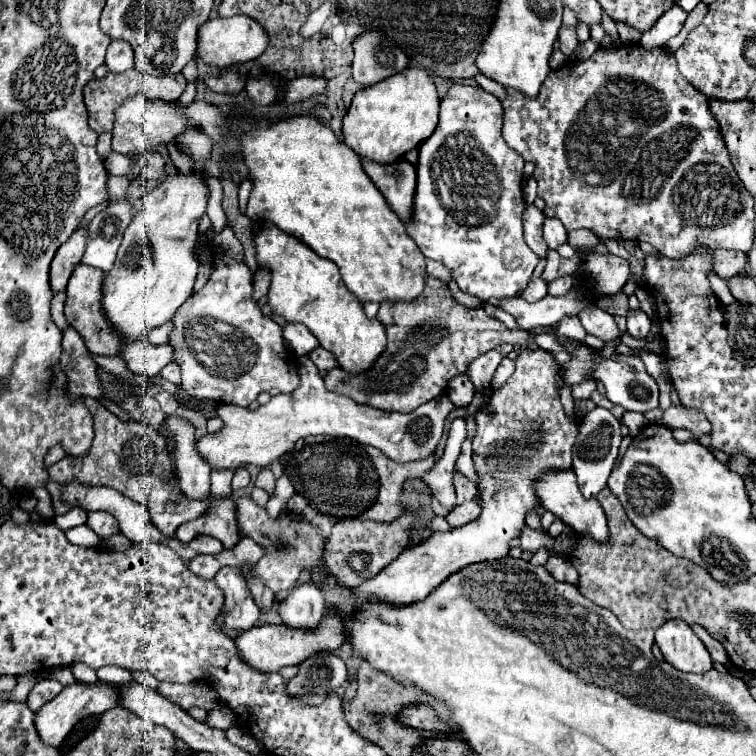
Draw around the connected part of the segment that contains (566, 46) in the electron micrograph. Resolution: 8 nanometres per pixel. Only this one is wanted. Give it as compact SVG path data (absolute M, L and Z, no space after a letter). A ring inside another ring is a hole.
M561 26L559 32L561 32L561 36L559 36L561 50L563 50L563 54L571 56L575 52L575 48L577 48L577 40L575 40L575 36L569 36L569 32L575 32L575 30L573 28L567 28L567 26Z

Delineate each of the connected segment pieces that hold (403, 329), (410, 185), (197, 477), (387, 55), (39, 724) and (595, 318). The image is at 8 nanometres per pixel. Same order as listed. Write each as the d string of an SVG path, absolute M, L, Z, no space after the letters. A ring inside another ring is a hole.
M427 276L425 290L419 300L397 304L381 302L377 320L387 330L387 348L373 362L373 366L361 374L351 374L343 368L335 368L327 372L323 380L327 390L387 412L411 412L417 406L437 398L445 392L451 378L467 370L469 360L475 360L477 356L501 344L523 348L529 342L537 340L541 348L555 355L561 366L569 358L565 347L554 334L541 333L533 338L525 330L509 330L499 320L487 316L483 308L465 308L455 302L447 284L433 276Z
M363 160L363 170L385 196L391 210L407 224L413 214L413 192L417 190L417 168L407 160L393 164L375 164Z
M165 416L165 428L173 436L173 456L177 464L179 486L189 498L203 500L209 494L209 474L211 468L197 456L197 436L195 426L183 416Z
M377 32L357 36L353 42L353 80L363 86L373 86L407 68L407 56L395 42Z
M73 682L69 686L63 688L63 692L59 692L57 698L53 698L51 702L47 702L35 716L35 728L41 736L41 740L45 744L51 744L51 746L59 746L65 736L69 734L69 730L85 716L91 716L91 714L103 714L111 708L117 708L119 706L119 698L121 698L121 686L119 684L109 684L109 682L91 682L91 684L85 684L85 682Z
M589 306L585 308L581 314L579 314L579 320L583 324L583 328L587 330L587 334L603 340L603 342L609 342L609 338L619 338L621 332L613 320L611 314L607 314L605 310L601 310L599 306Z

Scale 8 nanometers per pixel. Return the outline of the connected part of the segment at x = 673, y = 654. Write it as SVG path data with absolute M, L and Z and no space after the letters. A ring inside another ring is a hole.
M669 620L657 628L655 644L663 652L665 660L681 672L703 674L713 668L713 660L705 644L683 620Z

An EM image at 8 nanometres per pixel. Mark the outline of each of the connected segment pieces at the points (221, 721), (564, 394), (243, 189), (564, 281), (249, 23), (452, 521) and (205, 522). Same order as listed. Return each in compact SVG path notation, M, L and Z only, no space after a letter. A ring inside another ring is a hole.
M213 708L213 710L209 712L207 724L209 724L209 726L215 726L215 728L219 728L219 730L227 730L227 728L235 726L235 714L233 714L231 710Z
M564 385L560 391L561 403L564 406L567 416L573 416L574 414L574 399L571 395L571 386Z
M246 178L241 182L241 184L242 185L239 186L239 191L238 191L238 200L239 200L238 205L239 205L239 210L241 210L241 212L245 212L245 208L248 203L253 183L250 178Z
M568 275L558 278L549 284L548 294L562 296L574 286L574 276Z
M231 16L231 18L211 18L207 20L197 34L197 60L207 66L225 68L231 64L243 64L263 54L267 48L267 34L249 16Z
M471 500L471 502L465 502L465 504L459 504L453 512L449 512L445 518L449 522L451 528L459 528L459 526L465 526L473 520L477 520L477 516L481 514L481 506L479 502Z
M207 496L207 502L209 502L209 512L205 512L195 522L183 524L175 532L175 536L187 544L197 534L209 534L209 536L221 540L225 548L235 546L239 542L239 530L235 524L233 498L227 496L225 500L213 500L213 496Z

